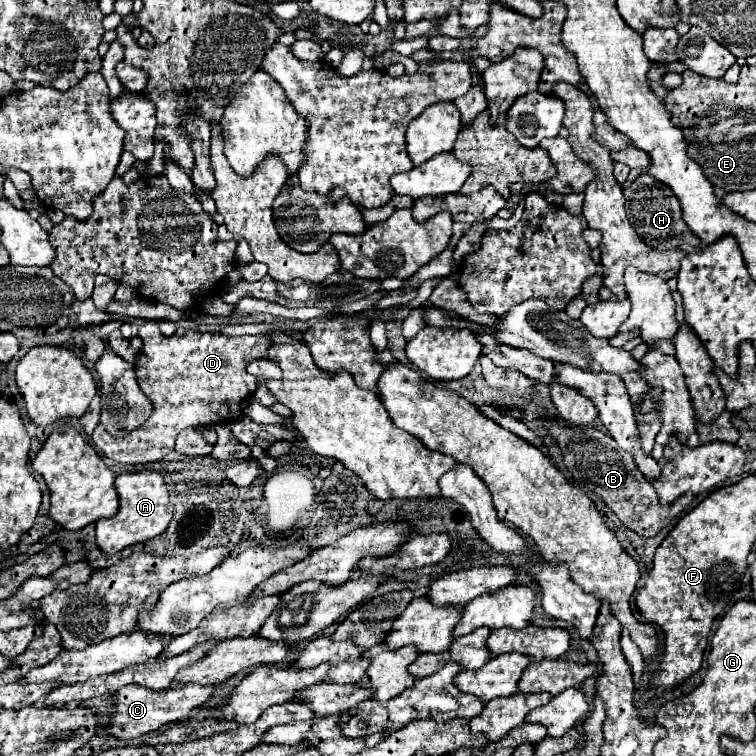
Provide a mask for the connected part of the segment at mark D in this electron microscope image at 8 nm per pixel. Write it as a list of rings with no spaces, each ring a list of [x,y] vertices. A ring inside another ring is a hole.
[[[156,322],[142,324],[138,334],[144,340],[142,352],[138,352],[136,358],[136,376],[142,392],[152,402],[152,414],[150,418],[136,430],[126,432],[124,438],[116,438],[102,424],[98,424],[92,432],[94,446],[108,456],[114,462],[126,462],[126,464],[144,464],[162,460],[166,454],[174,450],[174,438],[186,428],[186,426],[206,426],[206,424],[222,424],[230,422],[234,418],[240,418],[244,414],[244,400],[256,390],[256,380],[246,372],[246,364],[256,358],[268,358],[268,336],[224,336],[218,332],[200,332],[196,328],[178,328],[172,336],[164,336],[158,330]]]

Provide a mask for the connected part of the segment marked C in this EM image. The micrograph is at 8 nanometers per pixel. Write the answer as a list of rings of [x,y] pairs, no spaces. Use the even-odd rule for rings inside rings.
[[[194,682],[174,686],[174,688],[168,688],[168,690],[160,690],[160,692],[144,688],[140,684],[128,684],[128,686],[124,686],[116,692],[116,710],[114,710],[114,718],[110,722],[112,726],[110,726],[108,732],[112,736],[130,740],[130,738],[142,736],[146,732],[158,730],[164,724],[188,720],[192,716],[194,708],[206,704],[214,696],[216,690],[218,690],[218,684],[202,686],[202,684],[194,684]]]

